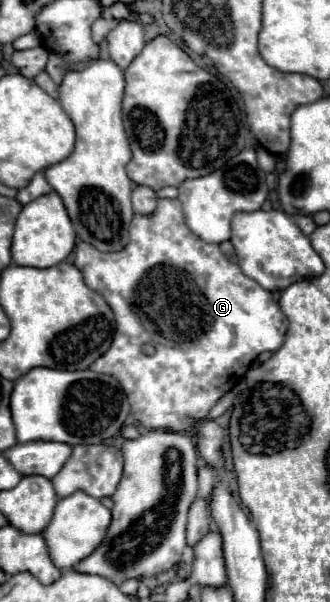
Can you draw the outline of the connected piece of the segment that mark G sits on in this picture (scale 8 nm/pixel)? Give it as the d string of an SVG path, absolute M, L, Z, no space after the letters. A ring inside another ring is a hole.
M158 199L158 207L156 211L146 217L146 215L134 215L132 219L132 225L130 225L130 241L124 249L116 251L116 253L100 253L98 249L92 249L92 245L88 243L78 243L74 251L74 265L82 271L84 275L84 283L100 293L108 305L112 307L112 313L116 317L116 323L118 323L118 329L116 329L116 335L114 335L114 341L110 345L110 349L90 365L92 371L96 373L104 373L104 375L110 375L110 377L116 377L128 397L128 403L130 403L130 397L132 397L132 417L144 427L144 429L170 429L170 431L190 431L194 429L194 423L208 417L208 411L216 405L216 401L228 393L244 375L246 371L250 369L252 361L264 353L264 351L276 351L280 349L280 345L284 343L284 335L286 335L286 329L288 329L288 321L284 317L284 313L280 311L278 303L272 299L272 293L262 289L256 281L252 281L250 277L246 277L242 273L242 269L228 261L220 247L218 245L212 245L212 243L206 243L202 241L198 235L194 235L186 223L184 223L184 215L182 215L182 205L178 199Z

